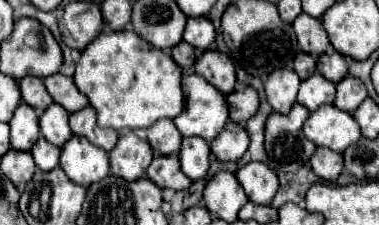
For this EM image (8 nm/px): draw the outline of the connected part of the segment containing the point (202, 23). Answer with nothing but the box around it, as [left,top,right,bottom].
[183,16,215,50]

